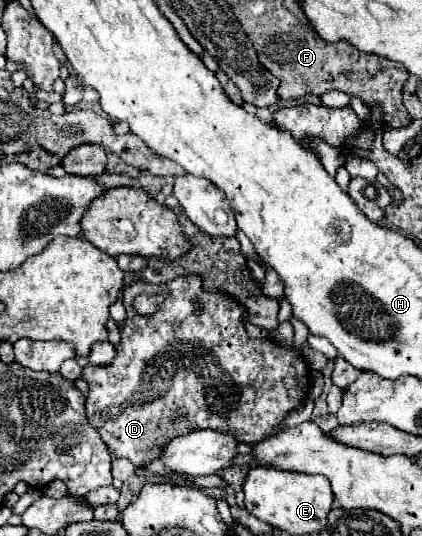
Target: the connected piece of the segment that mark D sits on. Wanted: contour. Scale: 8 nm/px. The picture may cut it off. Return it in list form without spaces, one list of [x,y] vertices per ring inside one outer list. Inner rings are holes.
[[[198,274],[174,278],[166,284],[148,284],[144,280],[132,282],[132,286],[122,292],[126,320],[118,324],[122,338],[116,346],[114,360],[102,366],[88,364],[82,370],[82,380],[90,386],[86,396],[88,422],[98,430],[112,456],[128,458],[136,468],[144,468],[146,464],[160,460],[160,450],[164,450],[168,438],[176,438],[176,434],[188,434],[192,430],[212,428],[234,434],[242,442],[260,442],[262,438],[274,434],[284,416],[292,408],[300,406],[308,394],[310,372],[302,354],[270,340],[248,338],[242,322],[244,306],[228,294],[206,292],[200,286],[202,278]],[[144,292],[168,292],[162,308],[150,318],[140,316],[132,308],[134,298]],[[196,300],[202,300],[202,314],[196,314],[194,310]]]

